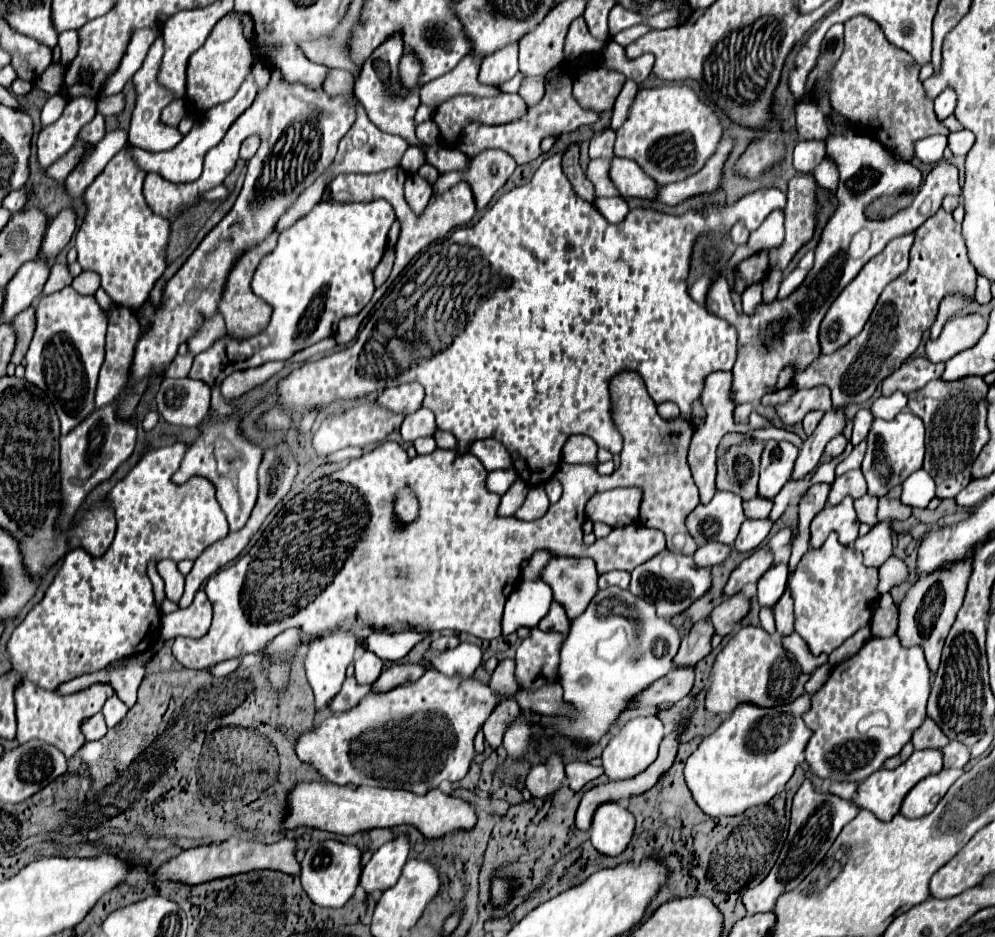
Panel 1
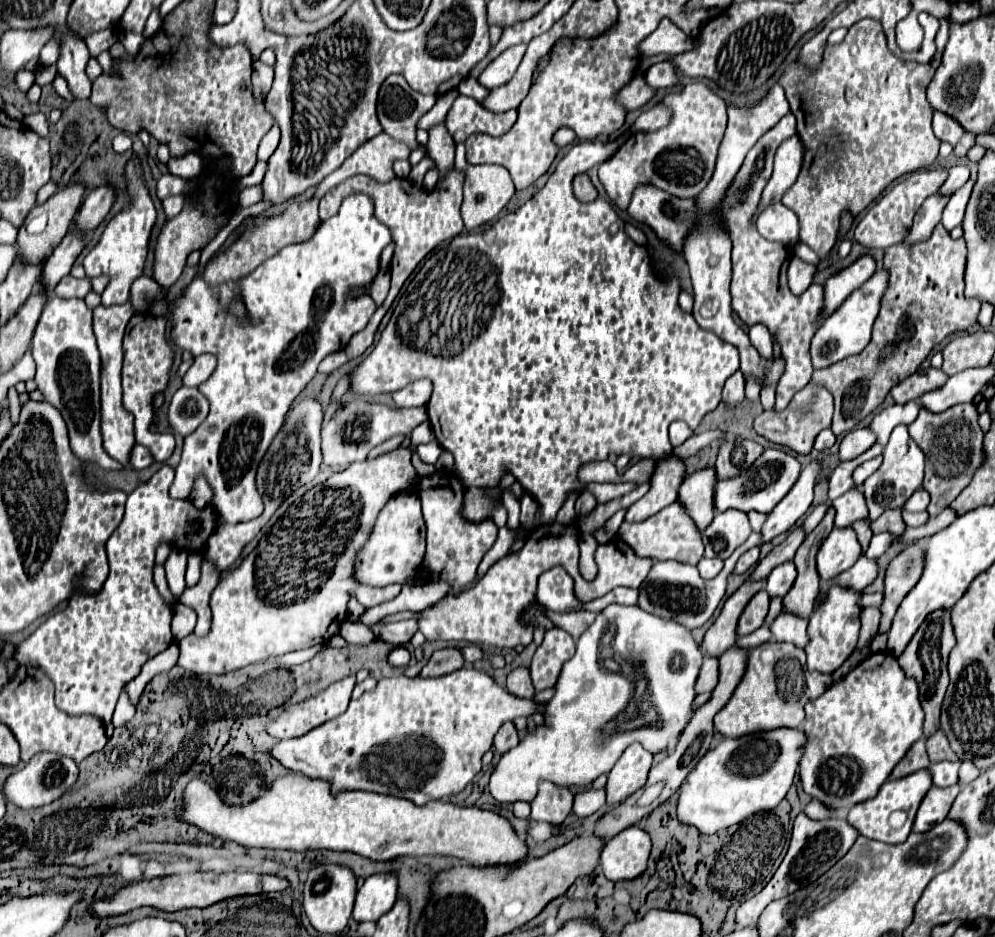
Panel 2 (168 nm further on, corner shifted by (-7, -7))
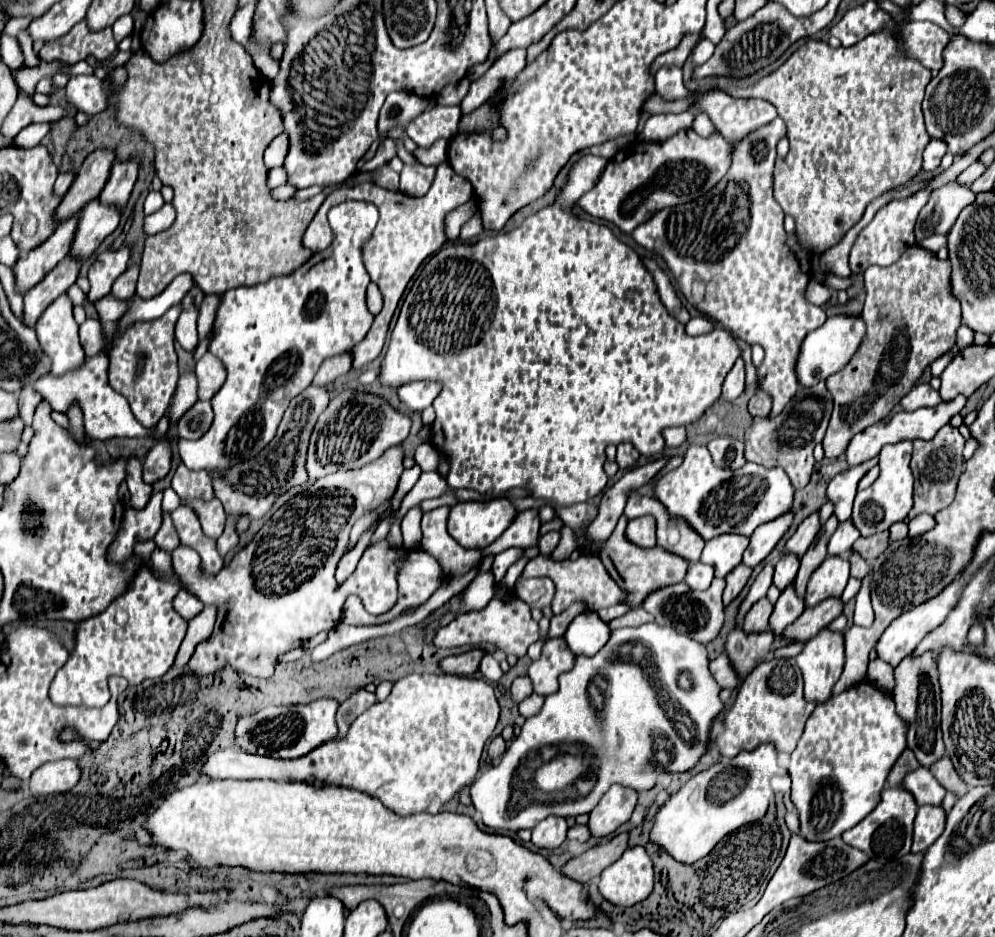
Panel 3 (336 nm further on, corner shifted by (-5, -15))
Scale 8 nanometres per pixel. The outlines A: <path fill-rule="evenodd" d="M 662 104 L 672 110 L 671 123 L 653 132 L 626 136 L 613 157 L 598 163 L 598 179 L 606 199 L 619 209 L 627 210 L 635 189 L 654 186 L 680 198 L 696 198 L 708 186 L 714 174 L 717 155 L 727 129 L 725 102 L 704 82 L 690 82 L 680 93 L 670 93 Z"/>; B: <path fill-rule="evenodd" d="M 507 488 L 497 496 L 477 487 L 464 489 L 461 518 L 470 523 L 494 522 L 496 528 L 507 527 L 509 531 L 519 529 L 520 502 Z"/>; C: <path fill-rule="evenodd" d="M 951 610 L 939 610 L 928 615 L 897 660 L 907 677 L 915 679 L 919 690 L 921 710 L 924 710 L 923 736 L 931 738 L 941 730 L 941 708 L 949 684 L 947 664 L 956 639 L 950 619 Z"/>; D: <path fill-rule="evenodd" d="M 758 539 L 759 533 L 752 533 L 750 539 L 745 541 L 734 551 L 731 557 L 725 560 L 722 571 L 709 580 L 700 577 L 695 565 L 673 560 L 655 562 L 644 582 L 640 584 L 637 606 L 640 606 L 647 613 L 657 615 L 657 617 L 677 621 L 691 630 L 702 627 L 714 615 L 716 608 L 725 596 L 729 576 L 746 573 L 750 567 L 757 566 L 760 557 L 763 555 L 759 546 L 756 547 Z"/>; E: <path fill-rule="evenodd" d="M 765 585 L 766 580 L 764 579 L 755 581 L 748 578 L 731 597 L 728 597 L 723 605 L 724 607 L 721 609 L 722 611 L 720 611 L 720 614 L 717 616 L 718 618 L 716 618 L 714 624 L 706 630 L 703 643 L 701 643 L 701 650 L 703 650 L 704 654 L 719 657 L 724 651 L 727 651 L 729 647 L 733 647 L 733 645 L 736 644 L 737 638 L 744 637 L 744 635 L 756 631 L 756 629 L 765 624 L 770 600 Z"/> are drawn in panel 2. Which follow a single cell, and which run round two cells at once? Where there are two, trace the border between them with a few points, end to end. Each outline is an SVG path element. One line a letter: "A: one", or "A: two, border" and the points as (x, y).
A: one
B: two, border (502, 491), (502, 504), (506, 512), (505, 526)
C: one
D: two, border (755, 546), (748, 548), (736, 560), (732, 569), (733, 573)
E: two, border (764, 588), (745, 605), (741, 612), (736, 626), (737, 637)

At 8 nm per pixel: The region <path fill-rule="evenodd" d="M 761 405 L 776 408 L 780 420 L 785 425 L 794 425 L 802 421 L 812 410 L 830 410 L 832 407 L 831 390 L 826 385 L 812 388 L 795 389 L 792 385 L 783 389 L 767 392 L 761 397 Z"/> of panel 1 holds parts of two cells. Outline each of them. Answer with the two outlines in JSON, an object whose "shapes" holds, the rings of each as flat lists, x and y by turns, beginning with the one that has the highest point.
{"shapes":[[[792,385,787,386,783,389,771,391,771,393,767,392,767,394,764,394,764,396,761,397,759,404,776,407,777,405,788,402,788,400,791,399,791,396,793,396,792,394,794,394,794,392,796,392,796,389]],[[826,385,796,389,792,395,788,402,775,407,780,420,785,425,794,425,802,421,812,410,825,413,832,407,831,390]]]}

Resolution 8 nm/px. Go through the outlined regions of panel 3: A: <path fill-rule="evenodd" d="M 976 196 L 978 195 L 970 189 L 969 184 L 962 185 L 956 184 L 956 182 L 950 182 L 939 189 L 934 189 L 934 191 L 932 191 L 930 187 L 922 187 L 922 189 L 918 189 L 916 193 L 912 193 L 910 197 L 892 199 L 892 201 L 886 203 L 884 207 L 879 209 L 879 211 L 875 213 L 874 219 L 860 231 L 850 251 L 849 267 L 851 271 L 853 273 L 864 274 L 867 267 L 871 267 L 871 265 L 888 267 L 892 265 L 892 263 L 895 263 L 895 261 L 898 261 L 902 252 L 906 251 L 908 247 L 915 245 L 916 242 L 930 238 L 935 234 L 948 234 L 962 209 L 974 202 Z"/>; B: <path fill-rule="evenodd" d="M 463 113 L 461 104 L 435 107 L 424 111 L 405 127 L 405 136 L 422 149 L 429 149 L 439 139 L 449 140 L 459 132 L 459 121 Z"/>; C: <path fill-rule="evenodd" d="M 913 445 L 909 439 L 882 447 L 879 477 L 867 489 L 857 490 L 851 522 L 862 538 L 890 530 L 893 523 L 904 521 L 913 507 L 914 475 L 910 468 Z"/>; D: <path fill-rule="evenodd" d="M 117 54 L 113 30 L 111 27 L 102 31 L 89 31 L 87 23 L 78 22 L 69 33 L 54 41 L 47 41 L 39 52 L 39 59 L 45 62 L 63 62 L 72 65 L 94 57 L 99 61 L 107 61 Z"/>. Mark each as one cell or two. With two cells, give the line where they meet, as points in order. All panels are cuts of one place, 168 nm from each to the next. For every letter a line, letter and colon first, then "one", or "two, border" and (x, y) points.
A: two, border (932, 191), (917, 214), (914, 223), (913, 232), (914, 238), (917, 241)
B: one
C: one
D: one

